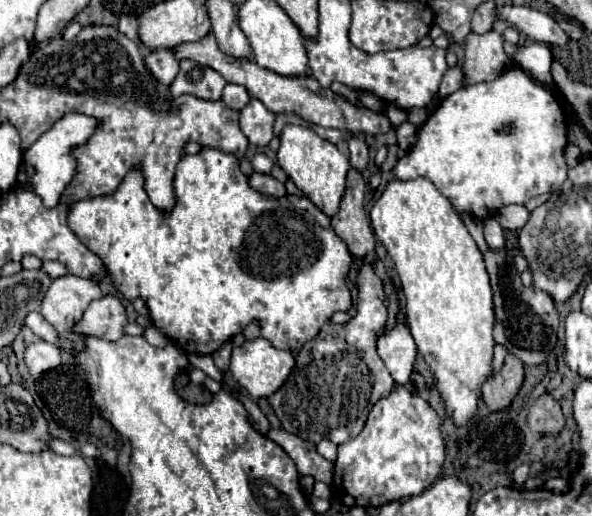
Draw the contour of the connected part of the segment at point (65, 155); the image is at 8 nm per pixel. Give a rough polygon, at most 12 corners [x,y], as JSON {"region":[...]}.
{"region":[[68,113],[24,155],[18,173],[52,209],[74,177],[70,149],[88,141],[92,117]]}

